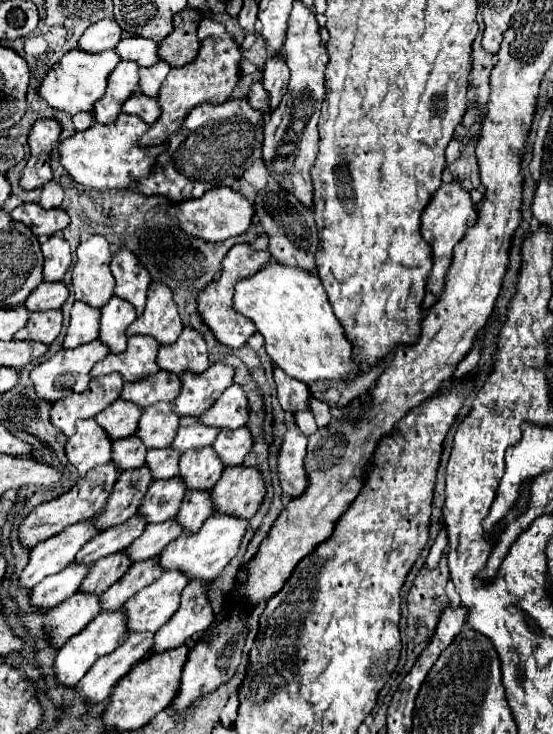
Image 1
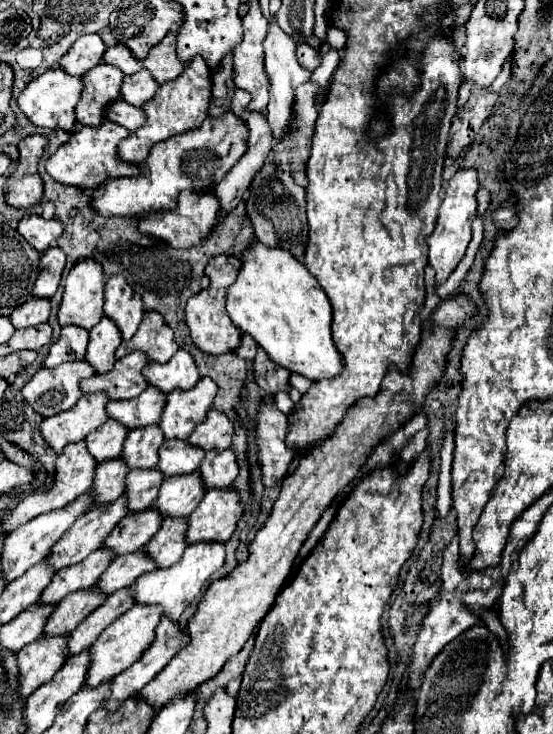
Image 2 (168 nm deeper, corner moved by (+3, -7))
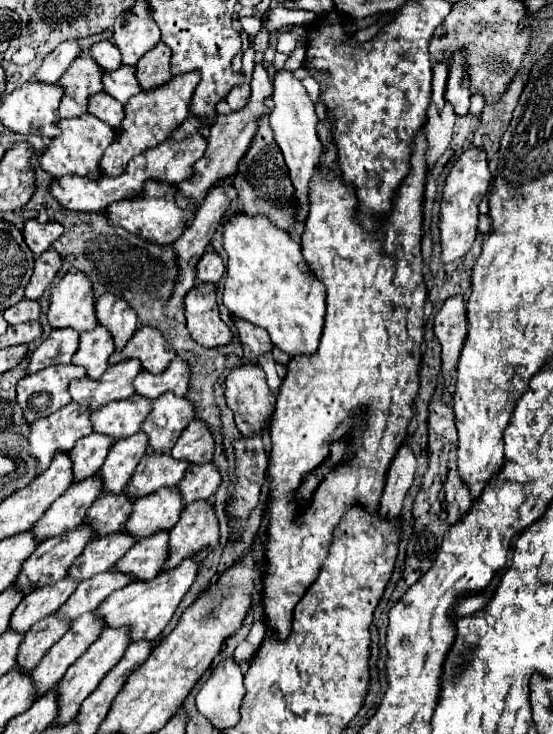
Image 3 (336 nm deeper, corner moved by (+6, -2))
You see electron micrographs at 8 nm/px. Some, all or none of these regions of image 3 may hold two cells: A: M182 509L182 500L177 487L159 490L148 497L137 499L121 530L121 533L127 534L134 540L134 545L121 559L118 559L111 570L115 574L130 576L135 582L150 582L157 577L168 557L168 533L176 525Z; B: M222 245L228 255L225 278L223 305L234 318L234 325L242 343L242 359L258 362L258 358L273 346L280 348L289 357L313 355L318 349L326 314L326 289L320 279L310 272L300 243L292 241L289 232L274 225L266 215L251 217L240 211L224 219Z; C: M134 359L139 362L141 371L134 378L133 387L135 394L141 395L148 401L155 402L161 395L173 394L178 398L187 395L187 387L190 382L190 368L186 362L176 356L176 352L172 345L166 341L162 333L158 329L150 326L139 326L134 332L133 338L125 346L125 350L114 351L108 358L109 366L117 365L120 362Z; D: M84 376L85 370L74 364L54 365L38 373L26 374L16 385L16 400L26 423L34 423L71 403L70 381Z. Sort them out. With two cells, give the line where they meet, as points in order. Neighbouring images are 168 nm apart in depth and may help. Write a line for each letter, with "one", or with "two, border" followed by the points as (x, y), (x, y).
A: two, border (167, 533), (159, 532), (153, 536), (142, 537), (134, 541)
B: two, border (233, 317), (238, 316), (261, 326), (269, 335), (273, 345)
C: two, border (176, 356), (160, 373), (152, 374), (143, 369), (141, 370)
D: one

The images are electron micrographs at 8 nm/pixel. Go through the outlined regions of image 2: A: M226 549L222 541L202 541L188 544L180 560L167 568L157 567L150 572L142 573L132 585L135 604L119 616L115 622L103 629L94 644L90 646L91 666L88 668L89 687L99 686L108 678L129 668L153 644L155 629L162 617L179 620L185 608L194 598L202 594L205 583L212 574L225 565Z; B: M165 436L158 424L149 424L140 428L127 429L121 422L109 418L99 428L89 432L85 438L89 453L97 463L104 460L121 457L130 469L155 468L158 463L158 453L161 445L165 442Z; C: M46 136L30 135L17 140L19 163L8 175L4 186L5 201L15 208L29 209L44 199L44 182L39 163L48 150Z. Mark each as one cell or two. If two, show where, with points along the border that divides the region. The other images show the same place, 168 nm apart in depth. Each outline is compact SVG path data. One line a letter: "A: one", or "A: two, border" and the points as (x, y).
A: two, border (136, 603), (156, 603), (162, 609), (164, 615)
B: two, border (129, 429), (124, 443), (120, 456)
C: one

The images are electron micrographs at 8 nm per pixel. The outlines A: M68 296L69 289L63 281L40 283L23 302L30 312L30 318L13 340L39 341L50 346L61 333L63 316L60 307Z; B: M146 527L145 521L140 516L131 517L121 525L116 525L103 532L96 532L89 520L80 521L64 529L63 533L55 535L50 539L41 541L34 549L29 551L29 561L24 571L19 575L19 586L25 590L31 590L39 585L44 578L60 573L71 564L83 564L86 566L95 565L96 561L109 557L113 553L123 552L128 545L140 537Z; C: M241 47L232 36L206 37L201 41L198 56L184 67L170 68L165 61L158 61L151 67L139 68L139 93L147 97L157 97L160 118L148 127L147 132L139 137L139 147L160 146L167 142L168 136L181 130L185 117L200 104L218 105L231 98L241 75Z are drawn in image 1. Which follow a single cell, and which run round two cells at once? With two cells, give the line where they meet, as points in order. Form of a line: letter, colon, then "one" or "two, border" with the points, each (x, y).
A: two, border (59, 310), (51, 309), (30, 312)
B: two, border (98, 532), (96, 536), (93, 536), (79, 549), (75, 554), (73, 563)
C: two, border (171, 68), (163, 79), (157, 96)

